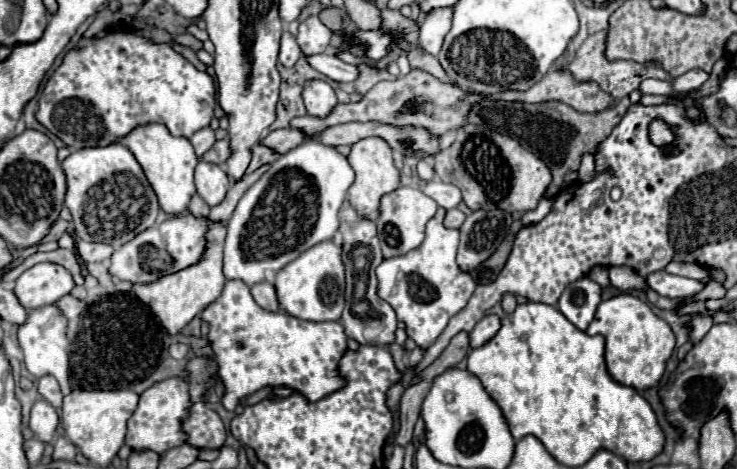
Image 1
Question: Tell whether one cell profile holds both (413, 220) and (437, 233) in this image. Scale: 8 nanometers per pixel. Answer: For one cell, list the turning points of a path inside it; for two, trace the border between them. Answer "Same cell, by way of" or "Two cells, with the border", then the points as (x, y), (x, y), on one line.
Two cells, with the border (384, 259), (406, 256), (406, 253), (411, 253), (414, 252), (414, 249), (418, 249), (424, 242), (427, 224), (436, 216), (439, 209)

